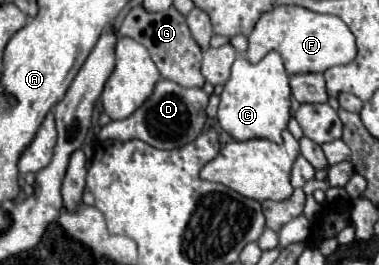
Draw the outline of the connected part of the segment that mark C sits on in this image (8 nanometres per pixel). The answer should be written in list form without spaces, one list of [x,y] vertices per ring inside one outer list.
[[[269,52],[261,62],[249,64],[245,58],[237,58],[231,68],[231,78],[221,92],[221,104],[217,120],[221,128],[235,140],[269,138],[283,142],[281,132],[287,128],[291,118],[291,88],[283,60],[277,52]]]

